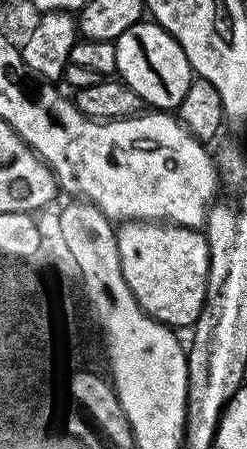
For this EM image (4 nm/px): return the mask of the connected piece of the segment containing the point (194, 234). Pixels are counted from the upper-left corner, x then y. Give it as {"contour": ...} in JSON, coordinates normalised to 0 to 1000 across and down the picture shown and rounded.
{"contour":[[[538,490],[498,497],[474,510],[470,541],[478,570],[494,588],[494,615],[510,615],[510,633],[559,668],[559,677],[632,717],[700,731],[773,731],[789,726],[802,704],[834,668],[842,599],[850,597],[850,561],[838,528],[806,510],[773,503],[652,499],[648,494],[571,494]]]}

